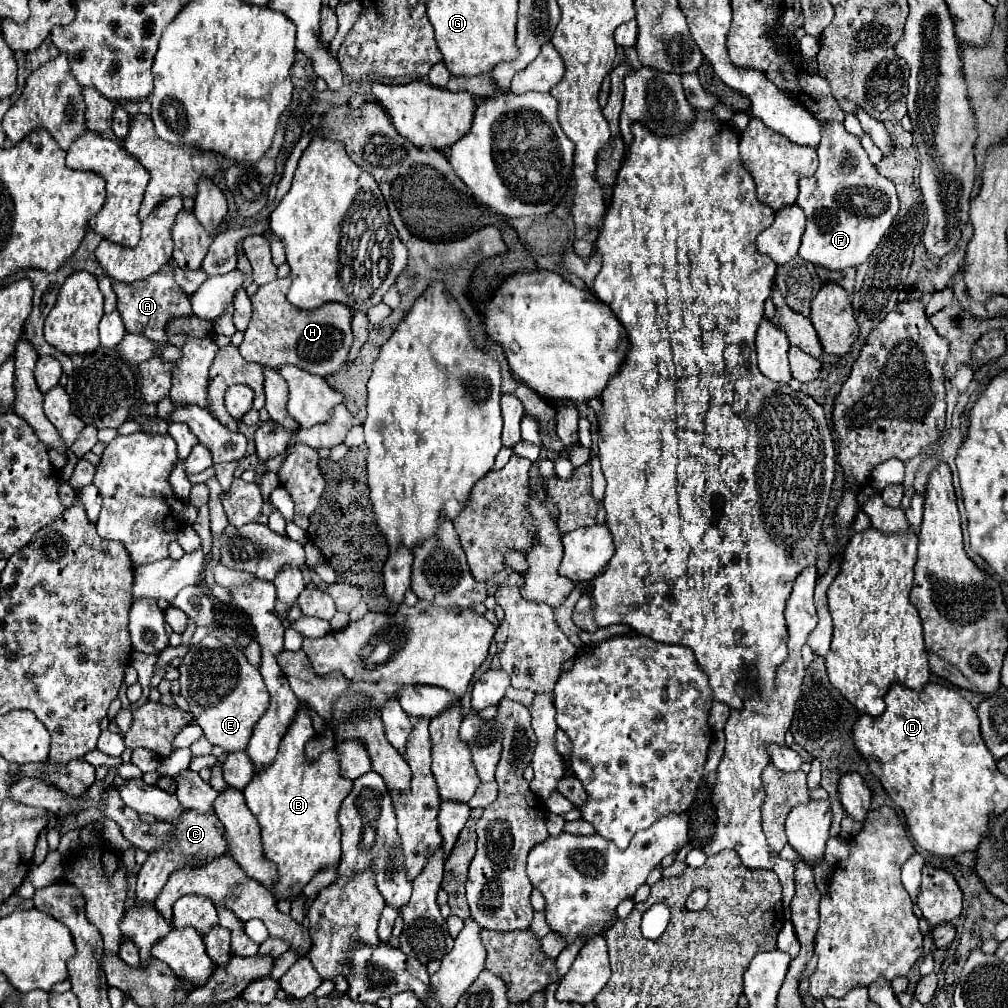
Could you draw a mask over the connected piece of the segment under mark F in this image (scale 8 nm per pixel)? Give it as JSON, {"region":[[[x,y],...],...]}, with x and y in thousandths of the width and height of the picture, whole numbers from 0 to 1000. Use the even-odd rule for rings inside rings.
{"region":[[[813,122],[813,126],[815,138],[810,148],[813,164],[806,176],[794,178],[794,191],[790,197],[790,203],[794,203],[800,211],[800,229],[796,233],[794,255],[819,267],[841,267],[857,261],[865,253],[865,249],[871,245],[877,231],[885,223],[893,201],[887,182],[883,182],[883,178],[875,176],[869,170],[849,134],[843,134],[835,122]]]}

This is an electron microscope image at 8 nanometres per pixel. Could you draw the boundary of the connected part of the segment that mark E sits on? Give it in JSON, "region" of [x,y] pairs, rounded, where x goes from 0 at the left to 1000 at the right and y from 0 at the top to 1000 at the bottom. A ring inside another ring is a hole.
{"region":[[[206,630],[196,640],[188,642],[177,666],[179,689],[185,693],[204,733],[224,747],[242,743],[250,731],[252,719],[266,703],[266,686],[256,662],[248,660],[236,642],[226,642],[218,634]]]}

